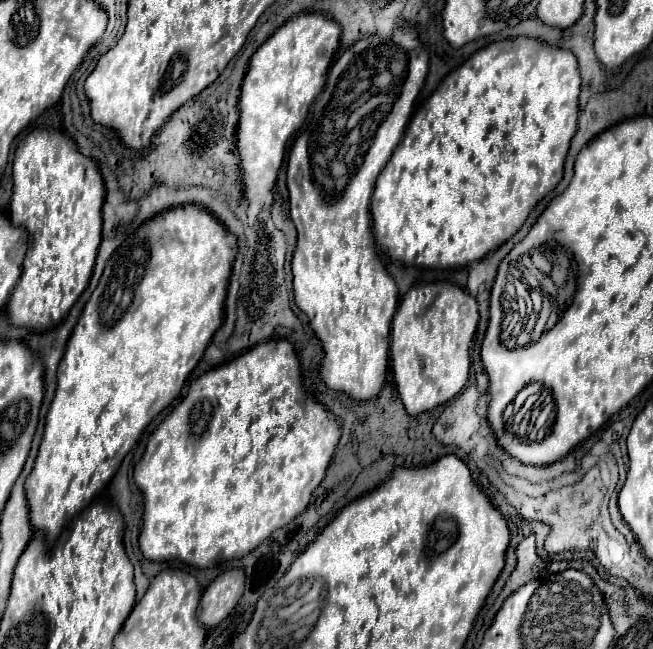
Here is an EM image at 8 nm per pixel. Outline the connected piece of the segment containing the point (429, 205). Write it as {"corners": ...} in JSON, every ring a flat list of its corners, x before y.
{"corners":[[517,36,477,50,415,112,401,144,379,174,371,198,377,246,391,260,409,266,455,268,477,262,507,242,535,204,563,178,565,156,577,132,579,84,577,58,543,40]]}

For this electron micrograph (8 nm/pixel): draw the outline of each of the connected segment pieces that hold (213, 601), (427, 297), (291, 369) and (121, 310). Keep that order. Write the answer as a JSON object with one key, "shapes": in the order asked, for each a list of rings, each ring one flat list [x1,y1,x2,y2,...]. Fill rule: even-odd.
{"shapes":[[[231,568,221,572,203,592,199,608,197,608,197,620,205,628,215,628,221,624,231,610,237,606,245,586,245,574,241,568]],[[419,282,403,296,391,324,391,372,405,410,415,416,453,400,469,378,469,346,479,322,477,300,449,282]],[[273,338,269,342,261,342,261,344,253,346,251,350,247,350,245,354,241,354,239,358,205,372,203,376,199,376,191,384,187,398,149,436,145,454,139,460,139,464,135,466,133,480,135,480,137,488,143,492,143,498,145,498,143,530,141,530,141,538,139,538,139,546,141,546,143,556,147,560,155,562,182,560,194,567,205,569,215,566,221,560,241,558,241,556,249,554,263,540,267,540,273,530,279,530,279,528,287,526,295,516,299,516,307,508,307,504,311,500,311,494,317,490,317,486,325,478,327,466,333,458,333,452,337,448,339,438,341,438,341,422,323,404,319,404,319,402,315,402,313,398,307,396,307,392,303,388,303,380,301,380,299,356,297,356,293,344,285,338]],[[183,204,183,206,173,206,173,208,169,208,161,214,155,214,153,218,145,220,139,228,135,228,127,236,127,240,121,244,121,248,117,248,117,252,113,252,113,256,109,258,109,264,105,266,105,272,99,280,99,286,95,288,89,302,85,304,85,308,81,312,81,318,77,320,77,324,73,328,73,334,67,342,65,356,63,356,63,360,59,364,59,370,57,370,57,392,55,392,53,404,51,404,49,414,47,414,47,424,45,424,43,440,41,440,41,446,39,446,39,456,35,460,35,468,33,468,31,476,25,482,31,524,33,524,35,530,43,532,49,542,55,542,61,528,67,522,71,522,73,518,77,518,89,506,91,498,115,476,115,472,121,466,123,458,135,446,135,442,139,440,139,436,147,428,147,424,179,396,185,380,189,378,189,374,193,372,197,362,201,360,207,344,211,342,215,332,223,326,227,286,229,286,229,278,231,278,231,270,233,270,233,262,235,262,237,252,239,252,237,238,225,230,225,226,219,222,217,216,213,216,209,210,205,210,197,204]]]}

